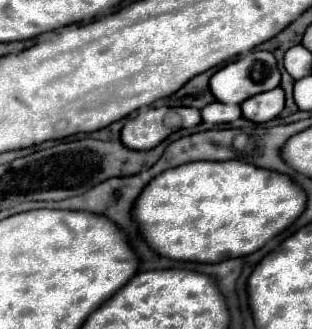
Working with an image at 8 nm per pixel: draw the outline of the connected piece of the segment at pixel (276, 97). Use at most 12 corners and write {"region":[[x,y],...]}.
{"region":[[283,89],[243,101],[241,111],[253,123],[275,119],[283,111]]}

